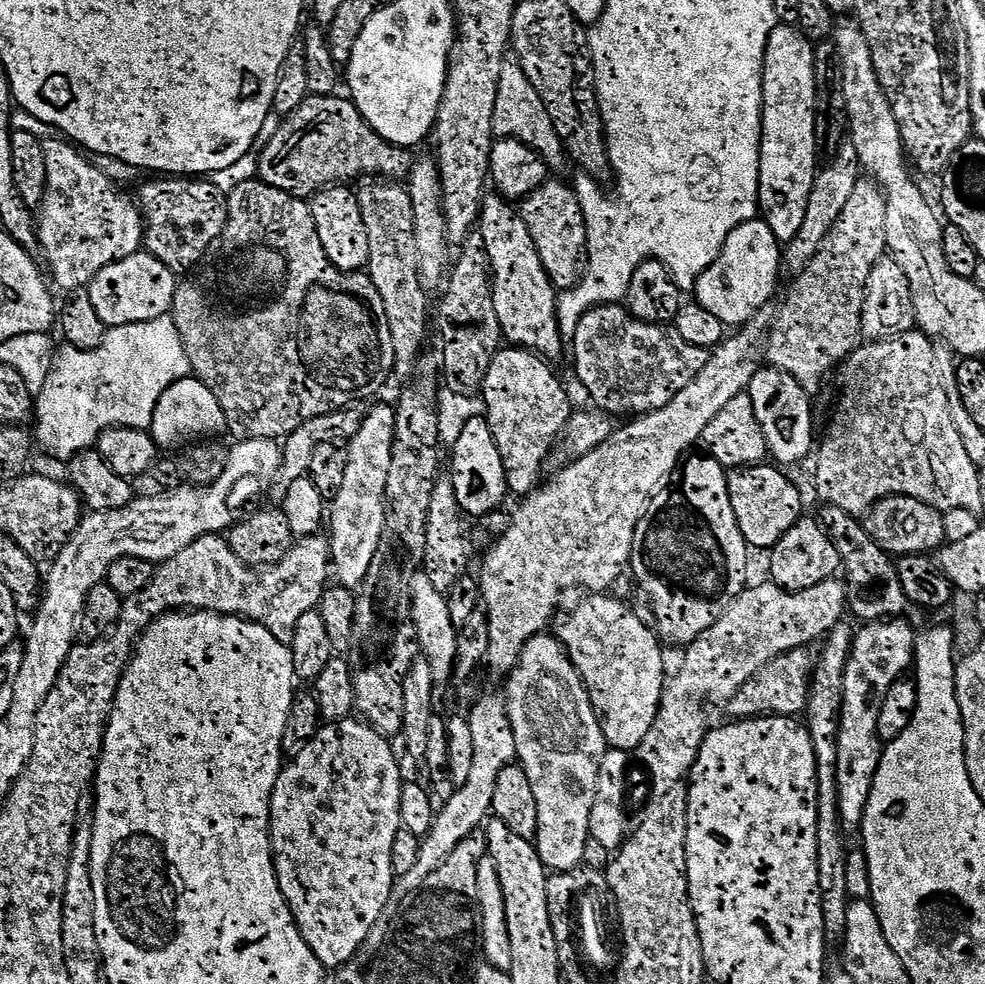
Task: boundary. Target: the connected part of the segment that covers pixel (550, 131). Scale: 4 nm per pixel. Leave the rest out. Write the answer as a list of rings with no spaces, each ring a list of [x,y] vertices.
[[[505,59],[502,74],[498,78],[498,98],[494,101],[493,137],[505,140],[514,138],[526,146],[530,146],[546,161],[553,173],[560,174],[566,164],[564,143],[558,138],[558,130],[554,130],[554,122],[550,122],[550,110],[546,110],[546,102],[534,90],[530,78],[522,70],[515,59]]]

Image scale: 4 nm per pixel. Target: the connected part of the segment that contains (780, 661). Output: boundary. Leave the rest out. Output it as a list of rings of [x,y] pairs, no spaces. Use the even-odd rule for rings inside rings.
[[[811,647],[795,648],[778,658],[774,658],[753,680],[746,682],[734,698],[726,705],[729,717],[736,720],[747,720],[757,716],[790,716],[799,717],[808,705],[808,693],[812,689],[814,671],[814,652]]]

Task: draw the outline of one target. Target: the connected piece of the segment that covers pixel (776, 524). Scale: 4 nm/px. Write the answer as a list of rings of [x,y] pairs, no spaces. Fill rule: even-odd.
[[[771,463],[754,464],[751,468],[738,468],[728,472],[730,506],[734,506],[734,518],[742,530],[742,538],[749,549],[770,550],[802,519],[800,492],[792,480],[787,480],[779,467]]]

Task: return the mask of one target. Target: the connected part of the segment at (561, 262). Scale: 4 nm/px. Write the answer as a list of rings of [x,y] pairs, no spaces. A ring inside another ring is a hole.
[[[549,178],[524,197],[518,211],[524,217],[526,230],[530,230],[530,238],[534,238],[538,258],[542,258],[542,266],[552,283],[560,290],[573,288],[584,274],[588,255],[586,218],[575,187],[571,183],[563,184],[560,178]]]

